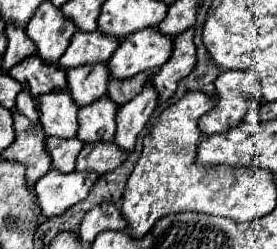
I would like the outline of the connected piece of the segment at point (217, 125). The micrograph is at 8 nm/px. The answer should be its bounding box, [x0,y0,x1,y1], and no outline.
[199,71,259,135]

